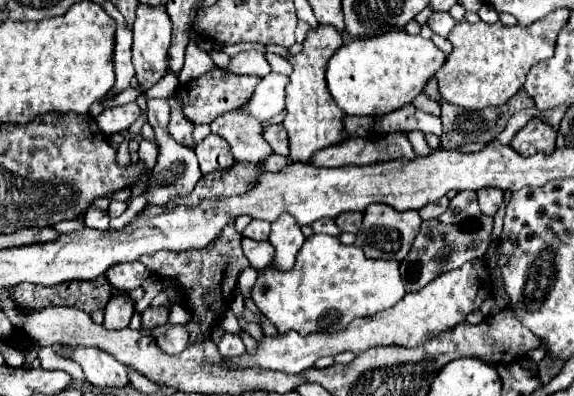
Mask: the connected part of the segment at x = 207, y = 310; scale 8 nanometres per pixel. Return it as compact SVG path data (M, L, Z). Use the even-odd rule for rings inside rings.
M229 224L229 228L225 228L225 232L221 232L221 240L217 240L217 244L213 244L213 248L205 248L205 252L193 252L193 250L157 252L157 256L149 256L149 260L143 260L143 264L151 270L151 274L165 276L165 278L171 278L177 284L181 284L183 300L193 314L193 320L189 322L191 342L195 342L201 332L211 330L213 324L219 320L219 314L225 308L229 308L229 300L235 290L237 278L239 278L241 270L245 270L249 266L249 262L245 260L245 256L241 252L241 238L243 236L233 228L233 224Z

